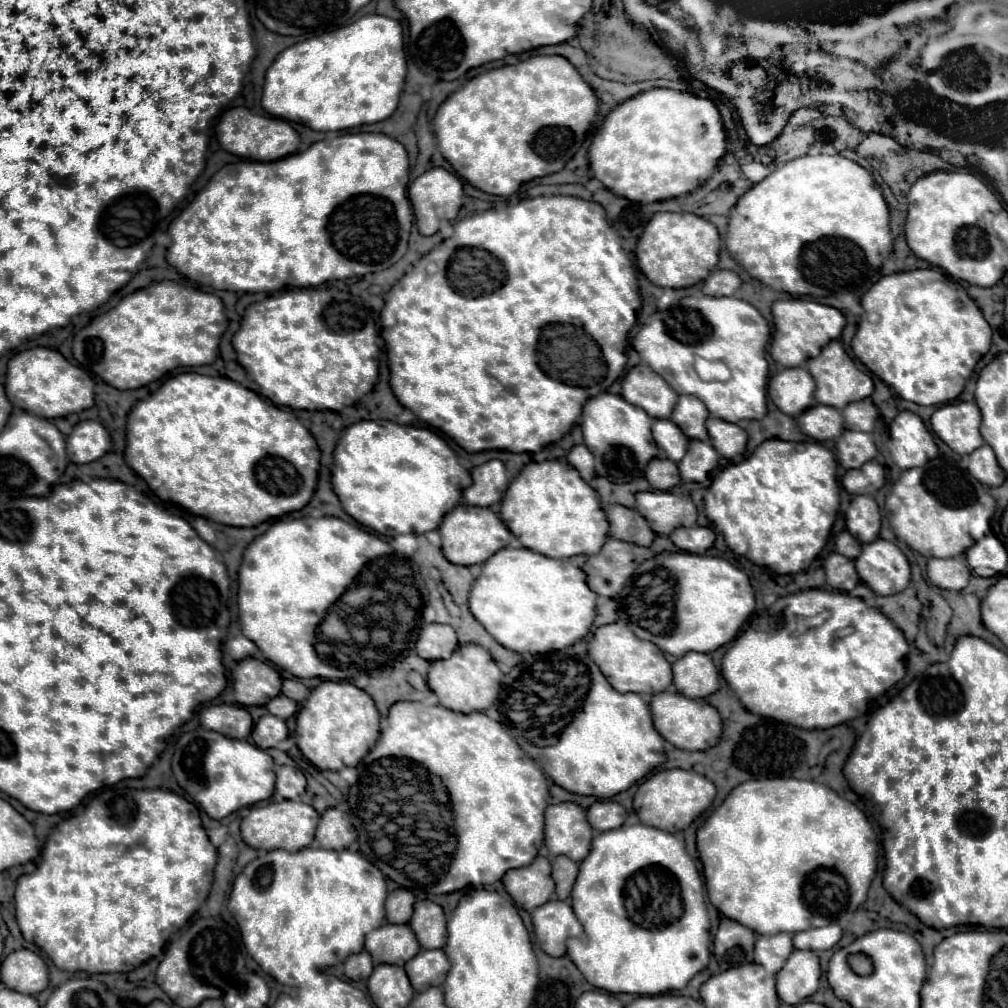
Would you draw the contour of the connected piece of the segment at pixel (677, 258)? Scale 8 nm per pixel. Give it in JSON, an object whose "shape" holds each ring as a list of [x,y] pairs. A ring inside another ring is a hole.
{"shape":[[[656,212],[636,244],[636,260],[652,284],[664,288],[688,288],[710,274],[718,262],[718,250],[718,230],[706,218],[690,212]]]}

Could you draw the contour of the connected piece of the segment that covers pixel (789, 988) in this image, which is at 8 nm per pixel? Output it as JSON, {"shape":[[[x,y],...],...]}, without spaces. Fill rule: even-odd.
{"shape":[[[794,950],[776,974],[776,990],[782,1002],[800,1004],[818,990],[820,960],[810,950]]]}

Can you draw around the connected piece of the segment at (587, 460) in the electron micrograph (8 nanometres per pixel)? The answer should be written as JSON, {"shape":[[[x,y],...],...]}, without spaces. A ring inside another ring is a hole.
{"shape":[[[580,444],[580,446],[574,446],[570,452],[568,452],[568,462],[580,472],[580,476],[590,482],[592,478],[596,478],[596,472],[594,472],[594,456],[590,454],[590,450]]]}

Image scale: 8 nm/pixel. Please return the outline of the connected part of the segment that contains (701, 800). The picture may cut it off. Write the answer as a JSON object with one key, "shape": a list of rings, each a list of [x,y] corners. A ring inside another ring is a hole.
{"shape":[[[662,770],[644,780],[634,796],[634,810],[642,824],[650,824],[654,828],[662,828],[666,832],[680,832],[690,826],[692,820],[696,820],[714,800],[716,786],[704,778],[702,774],[696,774],[692,770]]]}

